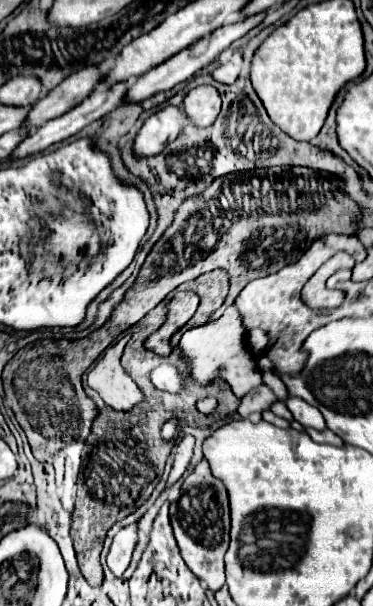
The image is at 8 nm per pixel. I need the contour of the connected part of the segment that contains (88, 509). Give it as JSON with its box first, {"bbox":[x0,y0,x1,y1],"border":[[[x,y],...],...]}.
{"bbox":[74,380,172,576],"border":[[[142,380],[136,384],[144,392],[148,404],[144,404],[144,408],[134,408],[132,412],[126,412],[126,414],[120,414],[108,408],[92,388],[88,386],[84,388],[88,398],[96,404],[98,416],[94,418],[92,432],[86,438],[86,446],[82,454],[84,462],[78,476],[78,496],[76,496],[76,504],[80,504],[80,508],[74,508],[74,516],[76,516],[74,548],[80,548],[80,552],[84,552],[84,556],[80,556],[78,560],[82,576],[96,576],[96,572],[102,572],[100,556],[92,556],[92,552],[96,552],[96,544],[104,544],[104,540],[100,540],[100,532],[108,532],[118,520],[132,514],[138,506],[142,506],[150,498],[154,486],[162,478],[166,458],[172,450],[170,442],[162,440],[162,434],[160,434],[166,422],[164,412],[160,412],[160,406],[164,408],[168,406],[164,402],[156,404],[156,396],[150,396],[152,392],[148,392],[148,386],[146,386],[146,384],[152,384],[150,380]]]}

